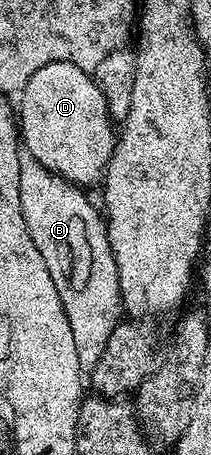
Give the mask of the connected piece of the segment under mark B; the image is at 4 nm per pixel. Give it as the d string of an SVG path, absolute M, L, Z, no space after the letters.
M29 151L21 153L22 217L32 242L36 242L36 250L40 250L48 266L48 274L52 274L52 282L56 282L68 326L72 326L72 339L76 341L76 358L80 358L82 369L91 370L104 354L113 328L120 323L124 301L118 285L118 263L106 235L103 213L90 205L82 191L53 168L44 167Z

